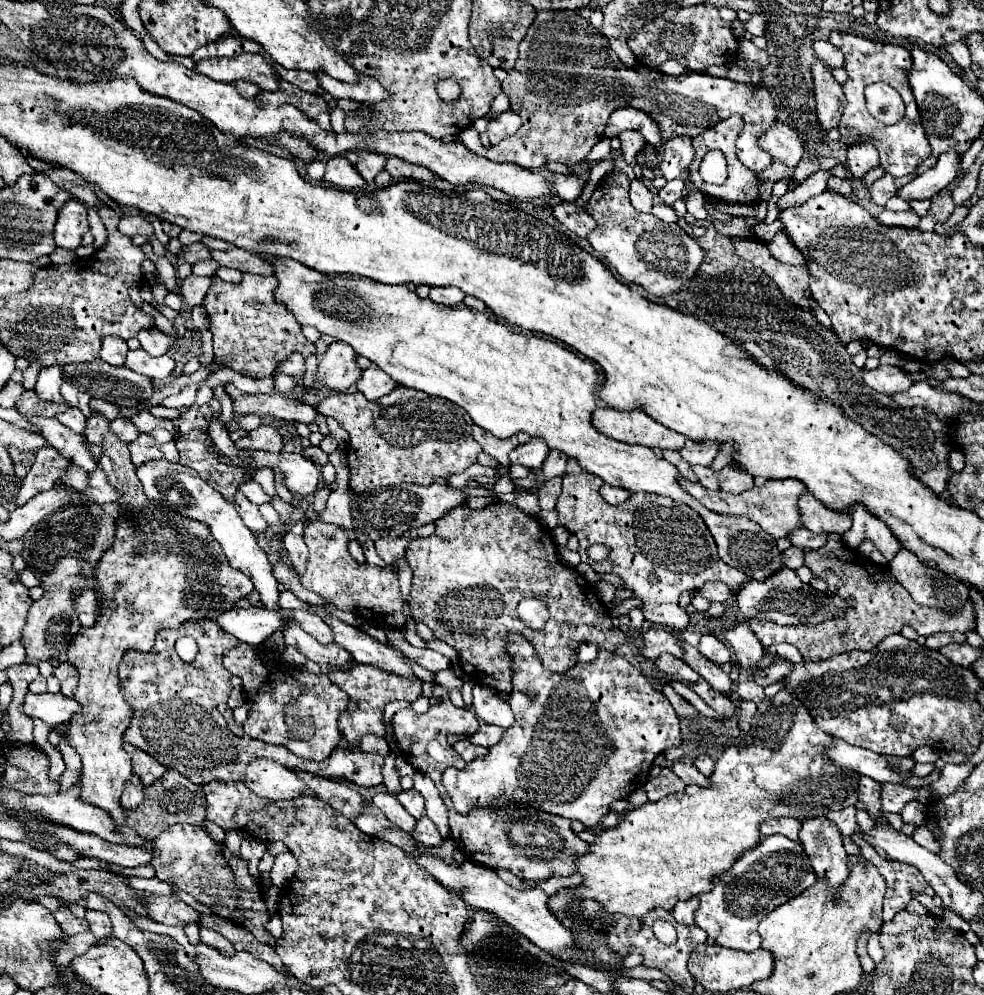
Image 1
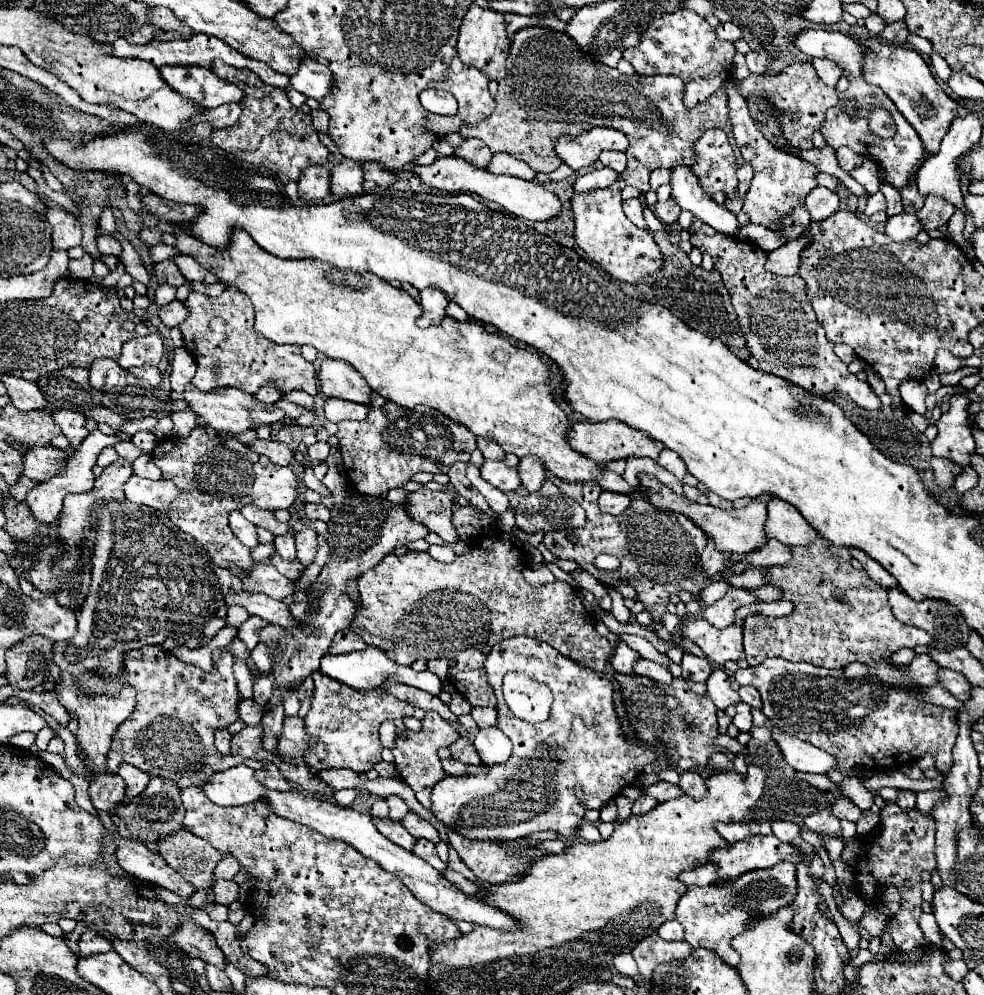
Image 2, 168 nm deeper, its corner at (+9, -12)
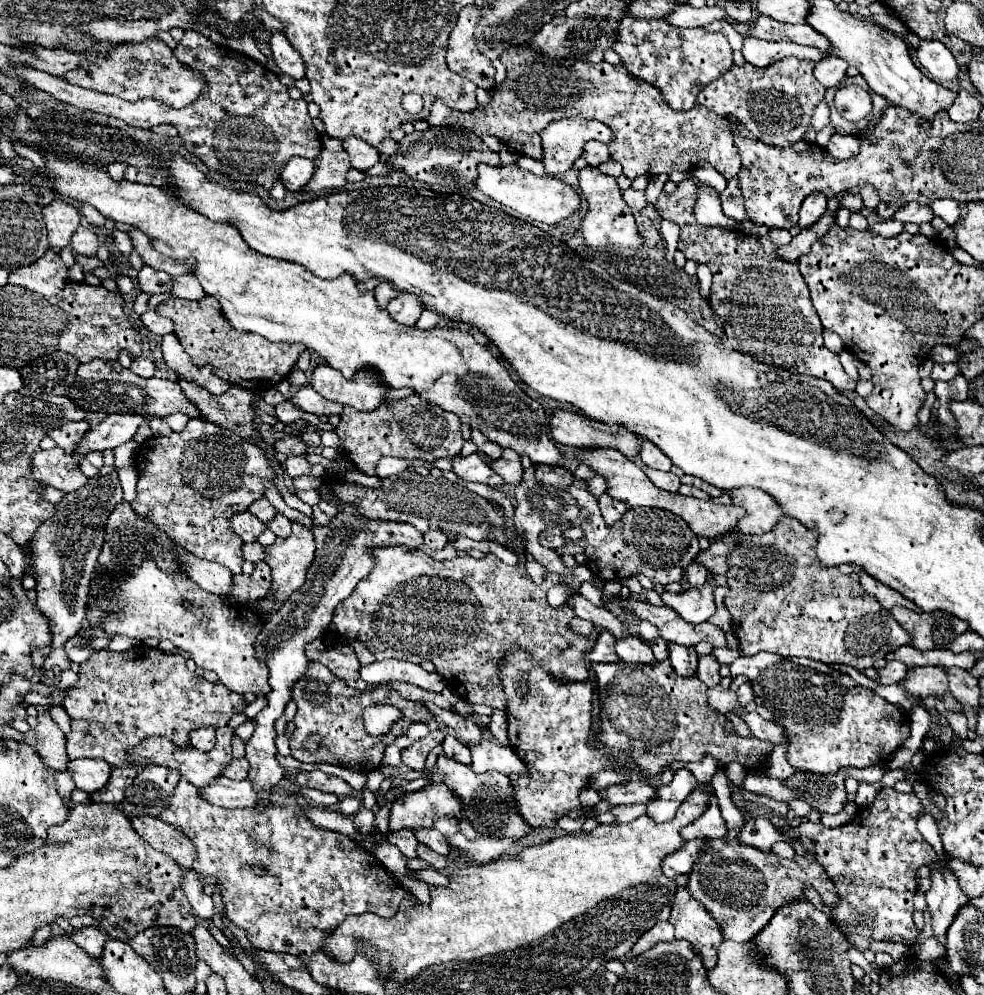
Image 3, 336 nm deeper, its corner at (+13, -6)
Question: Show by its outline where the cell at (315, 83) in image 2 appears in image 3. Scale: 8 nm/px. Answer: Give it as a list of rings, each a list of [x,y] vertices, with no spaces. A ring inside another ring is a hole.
[[[279,31],[271,33],[269,47],[271,47],[271,55],[273,55],[275,63],[281,67],[283,73],[291,75],[293,79],[305,77],[305,63],[301,59],[301,55],[291,47],[291,43],[287,41],[287,37],[283,33],[279,33]]]

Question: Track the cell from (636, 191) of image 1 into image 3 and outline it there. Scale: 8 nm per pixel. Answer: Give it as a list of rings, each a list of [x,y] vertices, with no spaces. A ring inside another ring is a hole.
[[[631,187],[623,191],[623,199],[625,199],[625,203],[631,207],[631,211],[641,211],[641,209],[647,205],[645,193],[631,189]]]

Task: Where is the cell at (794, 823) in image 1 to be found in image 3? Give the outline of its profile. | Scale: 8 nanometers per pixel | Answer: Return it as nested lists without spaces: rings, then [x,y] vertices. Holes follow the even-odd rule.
[[[705,783],[707,791],[709,791],[709,805],[705,809],[705,813],[701,817],[697,817],[693,823],[689,823],[687,827],[681,829],[681,837],[685,841],[691,841],[691,839],[711,839],[711,837],[719,837],[719,835],[727,835],[725,831],[725,823],[723,823],[723,817],[721,817],[721,811],[719,811],[719,805],[717,805],[717,799],[715,799],[715,791],[711,787],[711,783]]]

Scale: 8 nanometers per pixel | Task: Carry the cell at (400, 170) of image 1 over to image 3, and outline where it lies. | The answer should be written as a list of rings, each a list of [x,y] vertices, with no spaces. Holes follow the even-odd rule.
[[[347,137],[341,141],[343,149],[349,155],[349,163],[351,167],[357,167],[359,171],[371,169],[377,161],[379,161],[379,151],[375,147],[371,147],[369,143],[365,143],[363,139],[357,137]]]

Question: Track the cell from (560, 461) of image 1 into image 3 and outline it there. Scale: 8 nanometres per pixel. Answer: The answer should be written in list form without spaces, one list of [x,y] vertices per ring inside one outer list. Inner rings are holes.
[[[503,449],[503,455],[501,459],[497,461],[489,461],[489,467],[503,477],[505,483],[511,483],[511,485],[519,485],[521,483],[521,477],[523,477],[523,467],[519,463],[519,455],[511,449]]]

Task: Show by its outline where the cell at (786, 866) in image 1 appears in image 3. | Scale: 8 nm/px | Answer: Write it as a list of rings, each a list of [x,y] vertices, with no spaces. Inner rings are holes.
[[[679,887],[675,893],[669,923],[675,927],[675,937],[687,939],[695,947],[707,969],[715,967],[717,951],[723,941],[721,927],[715,923],[715,919],[711,919],[711,915],[707,915],[699,901],[691,899],[683,887]]]

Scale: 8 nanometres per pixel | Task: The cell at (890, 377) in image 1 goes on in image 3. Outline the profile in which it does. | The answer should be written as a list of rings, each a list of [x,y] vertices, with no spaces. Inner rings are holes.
[[[683,181],[677,185],[675,195],[661,193],[657,199],[657,213],[681,227],[681,243],[685,245],[677,245],[679,251],[683,251],[689,261],[705,263],[711,269],[713,287],[709,303],[723,323],[729,345],[765,365],[821,377],[831,381],[837,391],[853,391],[855,381],[843,371],[839,355],[823,345],[823,325],[815,315],[807,283],[797,263],[779,259],[777,245],[769,237],[753,237],[697,223],[693,215],[695,201],[697,187],[693,181]]]

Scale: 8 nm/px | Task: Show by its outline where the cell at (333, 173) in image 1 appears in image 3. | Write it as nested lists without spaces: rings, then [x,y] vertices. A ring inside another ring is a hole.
[[[291,157],[281,171],[281,181],[287,191],[301,191],[315,171],[313,161],[305,157]]]

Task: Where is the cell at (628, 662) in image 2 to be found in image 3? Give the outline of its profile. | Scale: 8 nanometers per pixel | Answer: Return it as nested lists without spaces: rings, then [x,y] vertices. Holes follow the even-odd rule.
[[[601,631],[593,649],[587,653],[587,659],[591,663],[617,663],[617,655],[615,655],[615,637],[609,631]]]

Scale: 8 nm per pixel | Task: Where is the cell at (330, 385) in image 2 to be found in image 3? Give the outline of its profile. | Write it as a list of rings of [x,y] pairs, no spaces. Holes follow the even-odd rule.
[[[327,365],[315,367],[311,387],[325,399],[349,405],[357,411],[375,411],[387,397],[387,385],[371,371],[361,371],[355,379],[345,379],[339,371]]]

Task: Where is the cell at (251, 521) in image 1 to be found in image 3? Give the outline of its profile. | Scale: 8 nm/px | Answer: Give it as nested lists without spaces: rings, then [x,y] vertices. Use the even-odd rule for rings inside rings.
[[[245,511],[245,513],[237,513],[231,517],[231,525],[233,525],[233,531],[245,541],[245,543],[253,543],[257,541],[257,537],[267,529],[267,525],[255,517],[253,513]]]

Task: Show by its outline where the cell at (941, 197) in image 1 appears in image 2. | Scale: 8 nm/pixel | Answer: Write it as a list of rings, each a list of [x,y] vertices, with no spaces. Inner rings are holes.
[[[927,197],[925,205],[917,213],[917,217],[919,217],[919,221],[923,221],[921,225],[925,231],[933,231],[933,229],[939,229],[941,225],[947,225],[953,211],[955,211],[955,207],[951,203],[939,201],[937,197]]]

